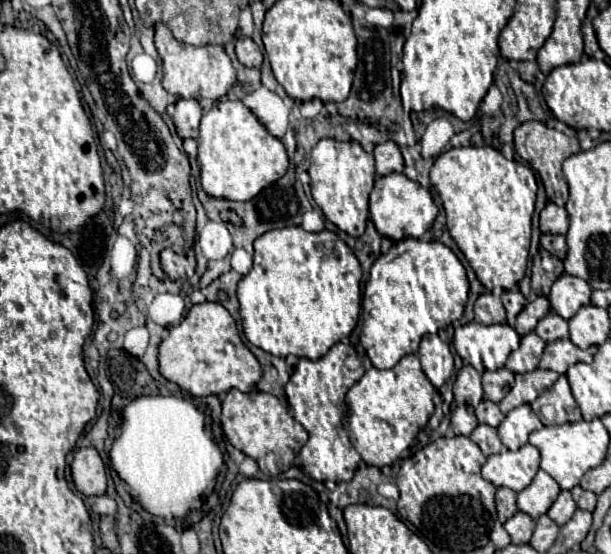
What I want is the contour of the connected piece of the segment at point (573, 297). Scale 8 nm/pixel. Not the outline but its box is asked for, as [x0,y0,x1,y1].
[548,274,592,320]

